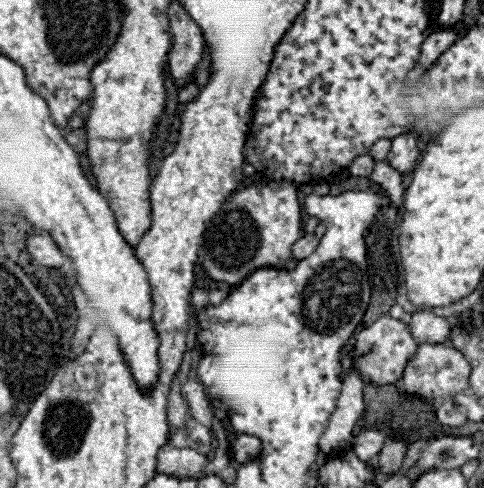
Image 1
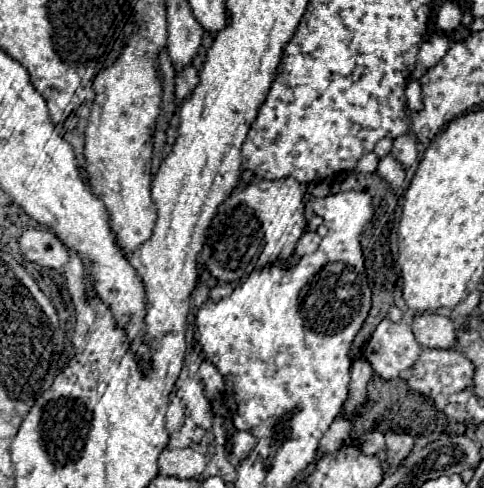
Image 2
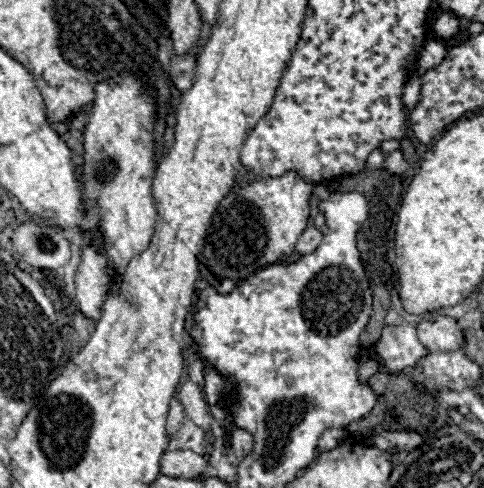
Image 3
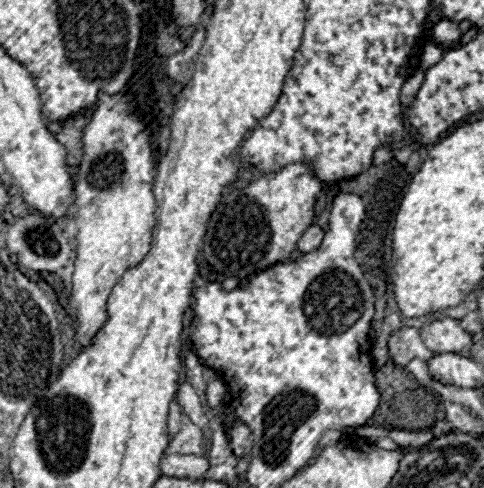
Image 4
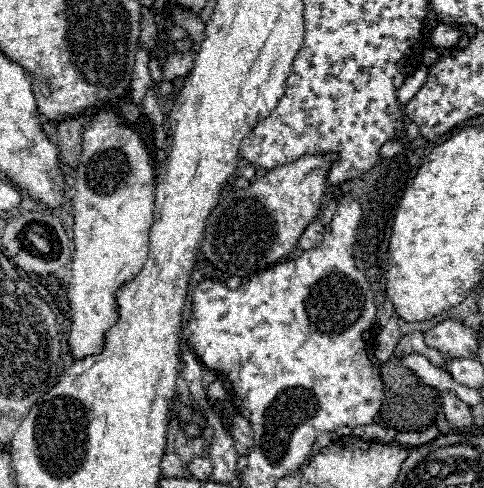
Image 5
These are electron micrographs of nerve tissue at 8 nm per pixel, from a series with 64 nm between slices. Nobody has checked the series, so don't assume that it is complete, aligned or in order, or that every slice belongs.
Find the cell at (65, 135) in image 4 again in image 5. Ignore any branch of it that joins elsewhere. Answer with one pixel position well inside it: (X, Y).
(68, 138)

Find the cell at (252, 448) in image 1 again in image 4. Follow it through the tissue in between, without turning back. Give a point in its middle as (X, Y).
(241, 437)

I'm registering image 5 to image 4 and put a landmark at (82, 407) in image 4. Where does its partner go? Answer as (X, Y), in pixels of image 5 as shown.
(82, 407)

